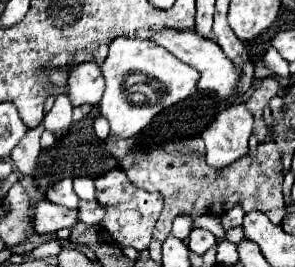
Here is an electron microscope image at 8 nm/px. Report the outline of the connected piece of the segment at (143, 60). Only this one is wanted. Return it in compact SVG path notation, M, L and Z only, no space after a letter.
M115 38L109 46L109 56L101 66L107 88L99 102L99 112L109 120L111 134L129 138L139 134L151 124L151 120L165 108L185 100L197 90L199 72L181 60L177 60L169 50L151 40L129 40Z

